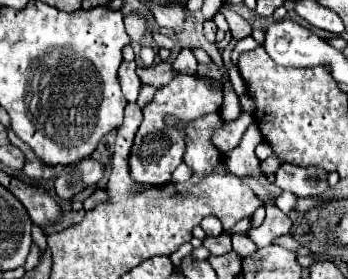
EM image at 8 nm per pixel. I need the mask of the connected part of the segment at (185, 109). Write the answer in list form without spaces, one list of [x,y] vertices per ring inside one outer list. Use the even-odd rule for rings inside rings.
[[[179,75],[171,83],[155,91],[153,101],[143,109],[143,123],[137,131],[131,149],[131,175],[139,183],[169,183],[171,173],[183,161],[185,153],[185,127],[199,117],[217,113],[221,109],[223,95],[217,91],[209,79],[197,79],[189,75]],[[165,117],[175,117],[177,125],[165,125]]]

